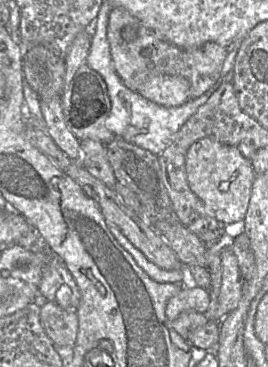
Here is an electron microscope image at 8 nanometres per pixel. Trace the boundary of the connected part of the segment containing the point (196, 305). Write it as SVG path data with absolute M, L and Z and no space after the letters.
M195 284L184 285L175 296L168 300L165 308L166 317L169 320L175 320L187 310L205 313L210 306L210 301L209 289Z

